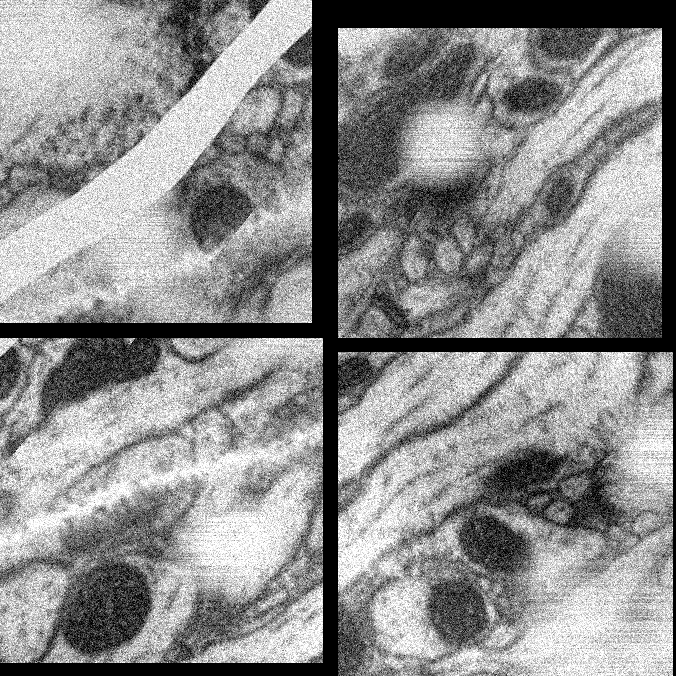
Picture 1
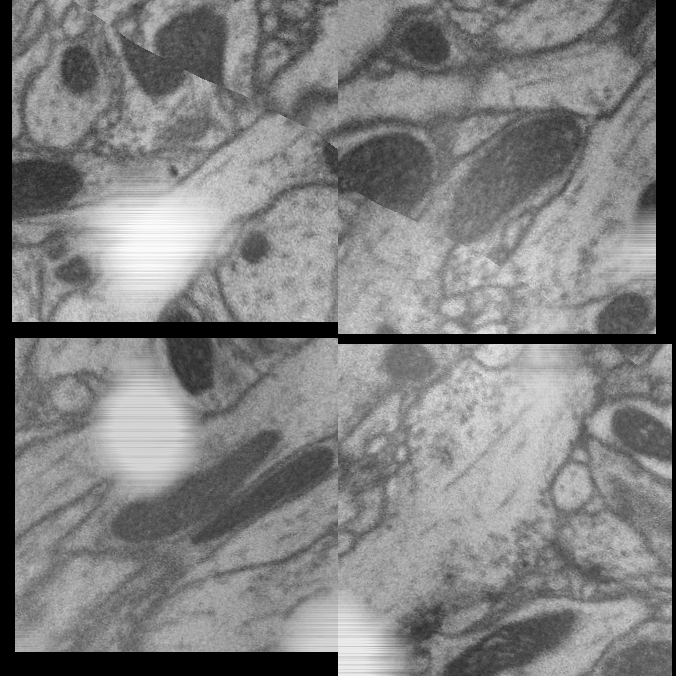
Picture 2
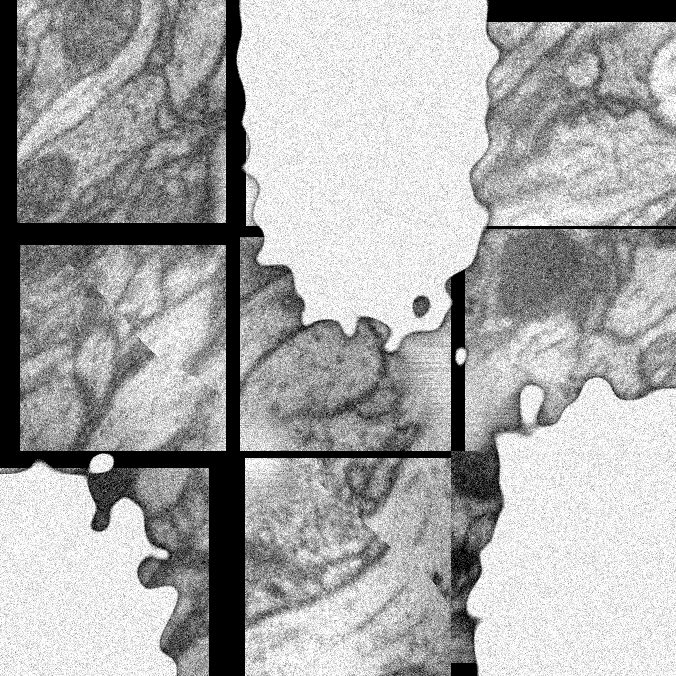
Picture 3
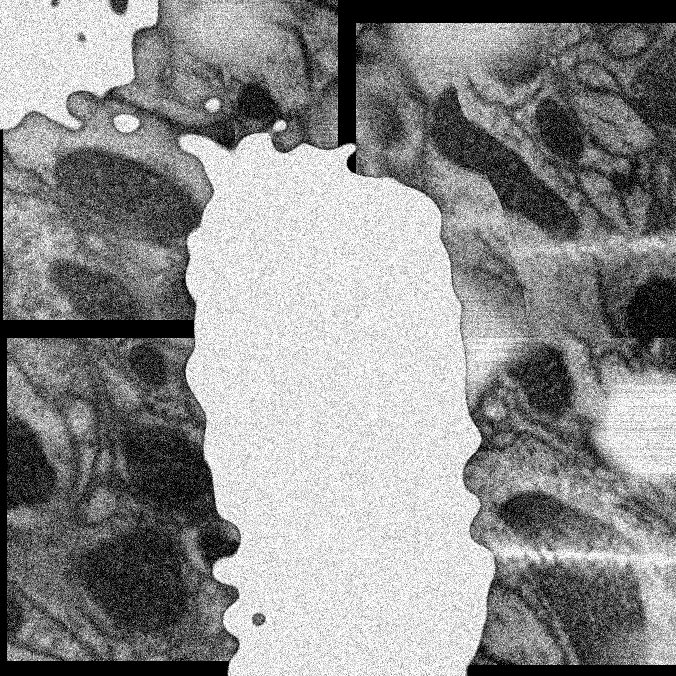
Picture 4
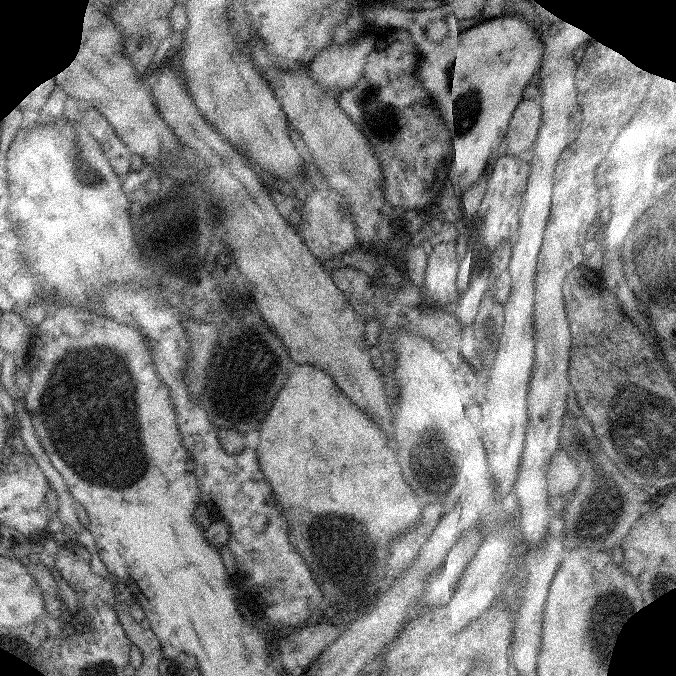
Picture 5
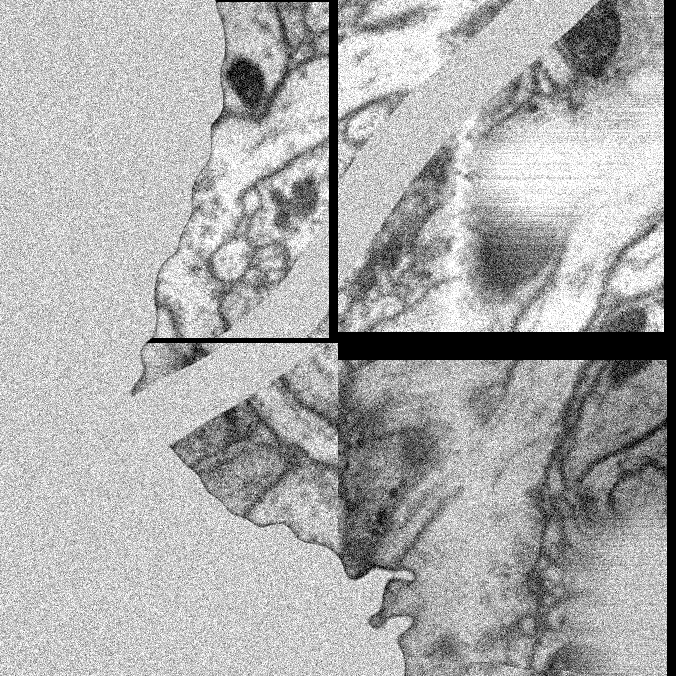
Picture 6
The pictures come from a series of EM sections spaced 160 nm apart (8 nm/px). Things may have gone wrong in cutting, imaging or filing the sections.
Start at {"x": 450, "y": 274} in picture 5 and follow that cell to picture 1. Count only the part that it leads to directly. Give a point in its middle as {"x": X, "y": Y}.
{"x": 256, "y": 112}

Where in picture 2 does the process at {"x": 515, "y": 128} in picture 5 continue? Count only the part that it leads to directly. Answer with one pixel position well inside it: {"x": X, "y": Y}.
{"x": 573, "y": 485}

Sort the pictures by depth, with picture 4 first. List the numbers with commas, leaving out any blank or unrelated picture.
4, 1, 2, 6, 3, 5

